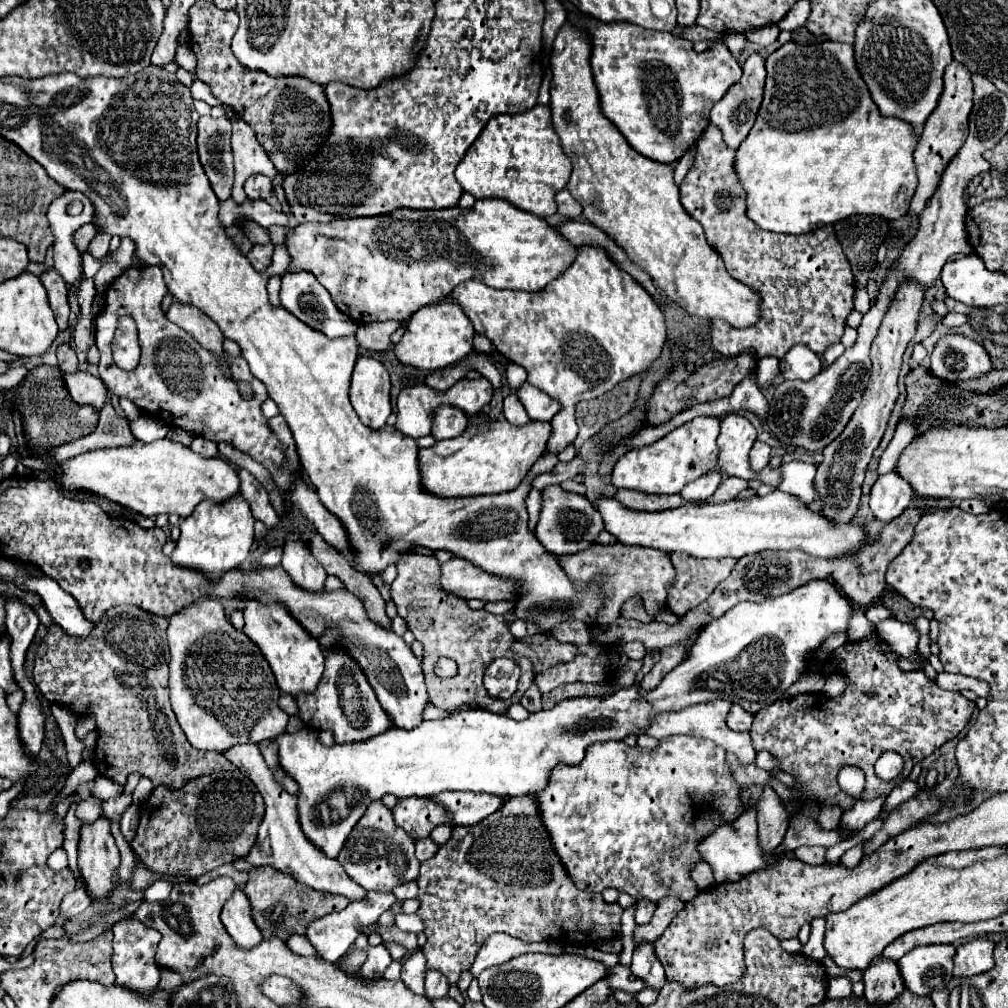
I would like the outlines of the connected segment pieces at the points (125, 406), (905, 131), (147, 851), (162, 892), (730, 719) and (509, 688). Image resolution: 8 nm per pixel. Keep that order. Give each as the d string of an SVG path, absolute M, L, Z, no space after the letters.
M119 399L119 405L121 405L121 409L125 411L125 415L127 415L127 419L129 421L133 421L133 419L137 419L137 417L141 417L141 415L145 415L145 413L141 413L141 409L137 407L137 405L133 405L129 399Z
M789 41L767 57L765 97L753 129L735 151L735 173L745 189L747 217L765 231L807 233L851 215L901 219L917 187L913 127L897 117L883 117L871 101L853 61L853 47L839 41L801 45Z
M235 771L235 773L213 773L187 781L181 789L171 789L167 785L159 785L151 791L151 795L139 805L141 821L137 827L137 835L131 841L131 847L139 861L159 869L159 873L179 873L183 865L191 867L191 879L213 871L223 863L231 863L235 857L241 857L251 849L257 837L257 829L265 815L265 801L255 787L255 783Z
M159 879L151 887L145 889L143 899L151 901L151 903L157 903L157 901L165 901L169 897L169 893L171 893L171 883L167 879Z
M733 705L731 713L727 715L727 725L731 725L731 729L735 729L735 731L751 731L753 715L743 711L739 705Z
M495 659L485 671L485 689L491 697L509 699L517 691L517 665L509 659Z

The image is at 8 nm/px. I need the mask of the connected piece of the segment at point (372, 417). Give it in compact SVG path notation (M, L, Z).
M361 357L351 377L351 403L359 419L373 429L385 425L391 415L391 383L383 363L371 357Z

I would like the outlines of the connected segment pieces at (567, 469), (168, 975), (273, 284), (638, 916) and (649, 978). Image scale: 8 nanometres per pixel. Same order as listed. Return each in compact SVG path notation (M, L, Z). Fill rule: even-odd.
M577 459L575 463L557 463L553 471L539 475L539 477L533 481L533 487L539 489L539 491L543 491L543 489L549 487L549 485L555 485L555 483L561 483L561 481L565 481L565 479L575 477L577 473L581 473L581 471L585 469L585 465L587 465L585 459Z
M167 969L161 971L161 979L159 981L159 988L173 991L175 988L183 984L181 975L177 972L171 972Z
M273 275L269 281L267 281L267 293L269 293L269 301L273 305L281 305L279 303L279 285L281 285L281 277L279 275Z
M641 899L639 905L637 905L637 911L635 911L635 921L637 921L639 925L649 923L651 917L653 917L653 913L655 913L655 909L657 909L657 903L653 903L653 901L649 901L649 899Z
M643 941L637 945L635 953L633 953L633 963L631 963L631 973L635 977L641 977L645 981L647 987L655 987L661 989L665 985L665 973L663 973L663 965L659 963L653 943Z

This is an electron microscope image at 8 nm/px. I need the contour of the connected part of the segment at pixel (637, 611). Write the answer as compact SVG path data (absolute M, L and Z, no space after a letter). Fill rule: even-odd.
M637 596L629 598L621 607L620 615L627 619L634 618L642 623L651 623L650 617L647 615L644 606L640 603Z

